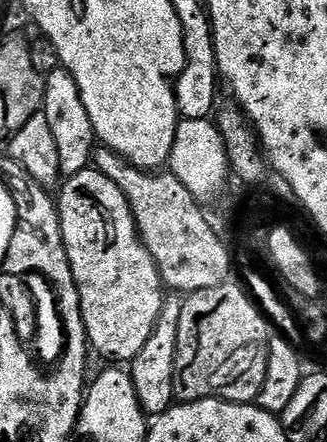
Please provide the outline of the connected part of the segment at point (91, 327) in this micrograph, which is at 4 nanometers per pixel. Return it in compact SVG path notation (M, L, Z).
M95 167L74 173L66 181L69 182L65 186L60 186L61 197L59 193L56 198L57 211L61 214L61 238L79 291L85 336L94 354L102 353L113 363L132 362L133 357L143 351L143 343L151 339L151 331L167 296L161 273L141 241L131 207L115 182Z

